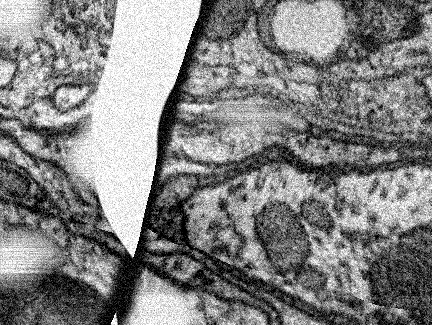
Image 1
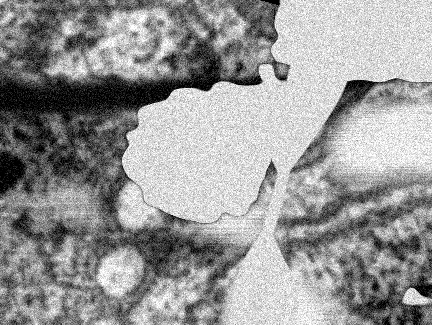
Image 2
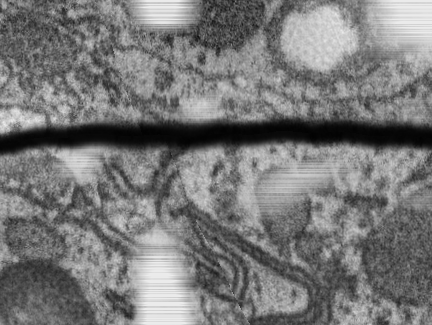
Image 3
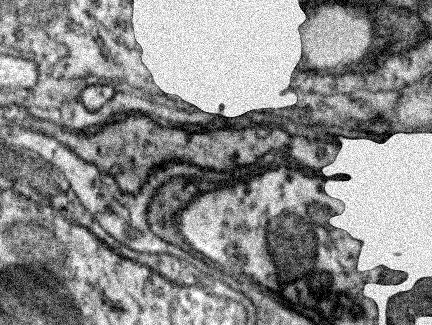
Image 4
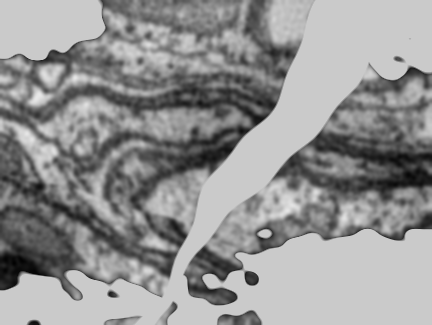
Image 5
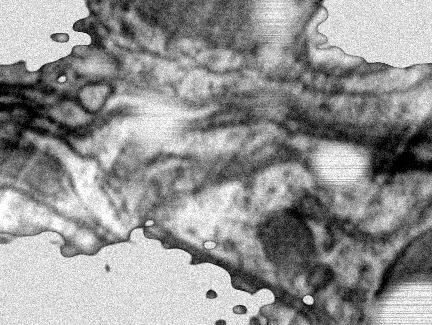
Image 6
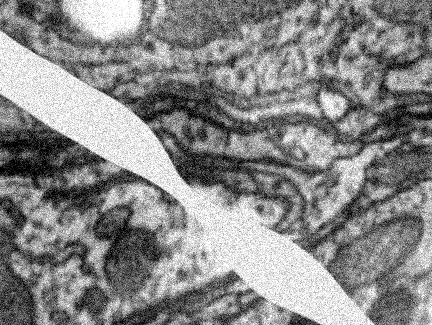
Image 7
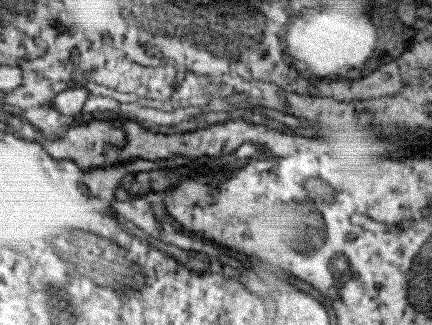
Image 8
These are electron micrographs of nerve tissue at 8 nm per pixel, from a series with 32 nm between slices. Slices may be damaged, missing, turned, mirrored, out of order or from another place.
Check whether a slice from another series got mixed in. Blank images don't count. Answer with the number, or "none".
2

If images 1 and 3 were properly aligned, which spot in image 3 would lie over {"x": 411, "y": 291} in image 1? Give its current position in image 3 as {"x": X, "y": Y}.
{"x": 397, "y": 262}

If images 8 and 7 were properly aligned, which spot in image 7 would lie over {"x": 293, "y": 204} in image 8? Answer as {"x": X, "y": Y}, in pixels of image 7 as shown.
{"x": 145, "y": 231}

